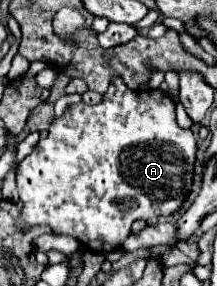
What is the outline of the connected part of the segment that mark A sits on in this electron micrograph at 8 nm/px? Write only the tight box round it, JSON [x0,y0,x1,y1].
[17,77,197,253]

